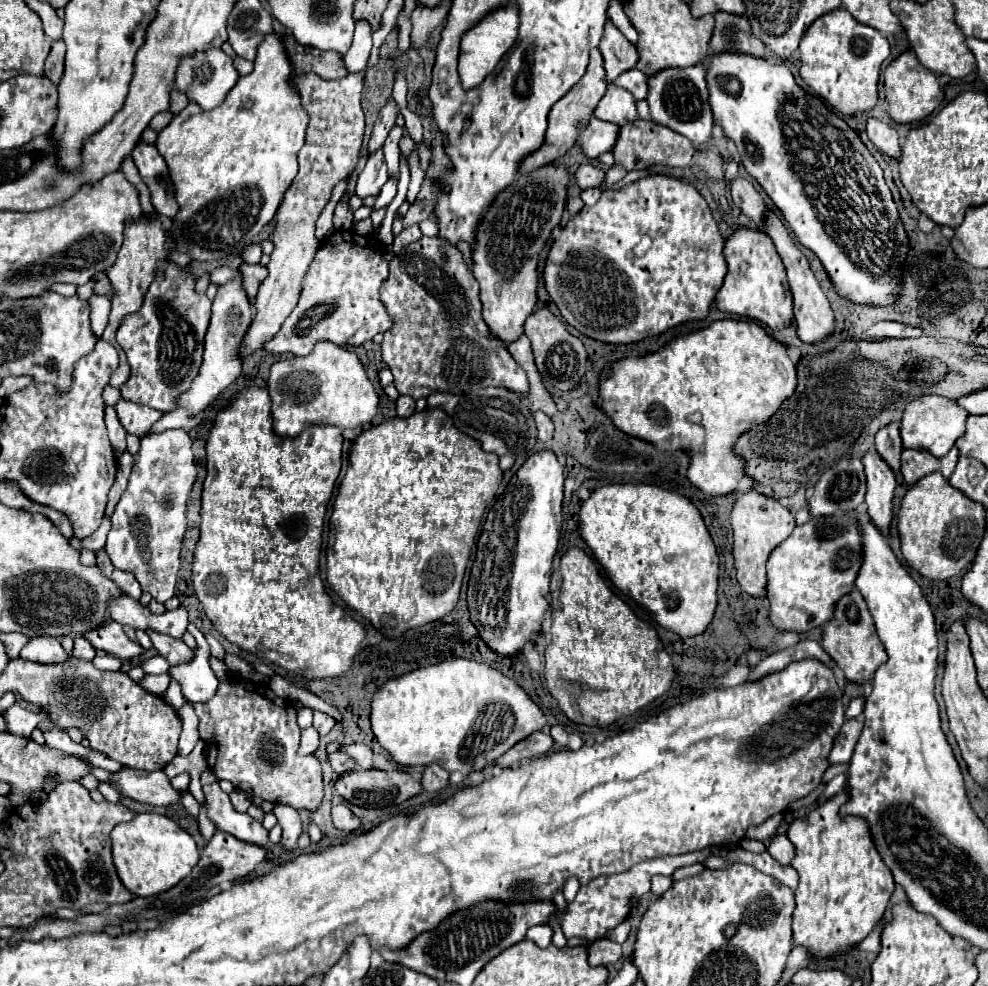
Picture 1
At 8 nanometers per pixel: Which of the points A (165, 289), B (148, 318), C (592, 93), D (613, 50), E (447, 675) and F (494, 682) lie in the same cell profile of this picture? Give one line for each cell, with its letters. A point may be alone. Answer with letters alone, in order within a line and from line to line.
A B
C
D
E F

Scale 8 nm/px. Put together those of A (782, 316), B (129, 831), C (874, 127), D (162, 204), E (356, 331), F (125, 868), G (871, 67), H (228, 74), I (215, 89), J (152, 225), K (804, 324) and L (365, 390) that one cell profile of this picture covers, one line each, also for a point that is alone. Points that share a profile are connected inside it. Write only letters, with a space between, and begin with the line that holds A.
A
B F
C
D
E
G
H I
J
K
L

